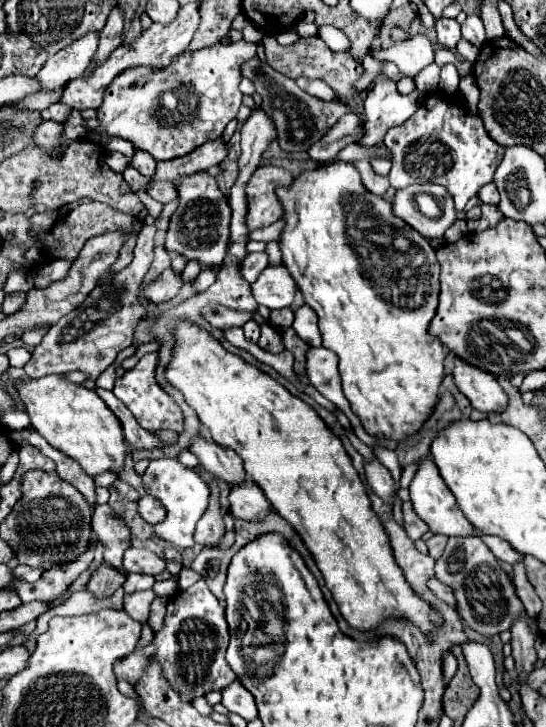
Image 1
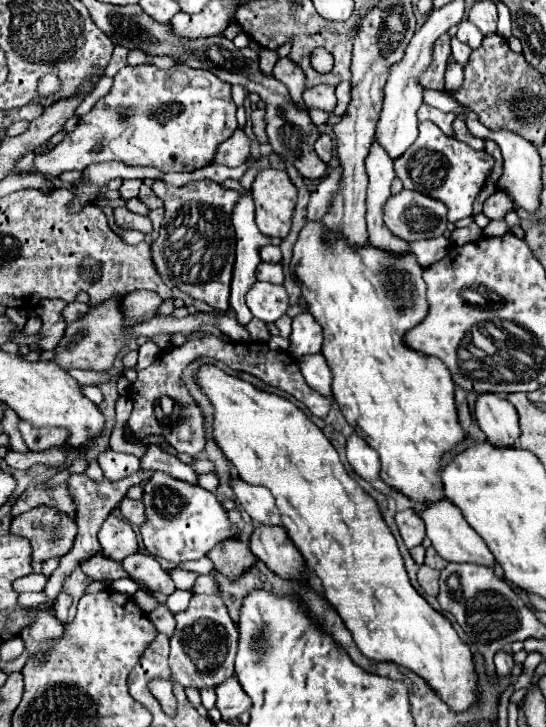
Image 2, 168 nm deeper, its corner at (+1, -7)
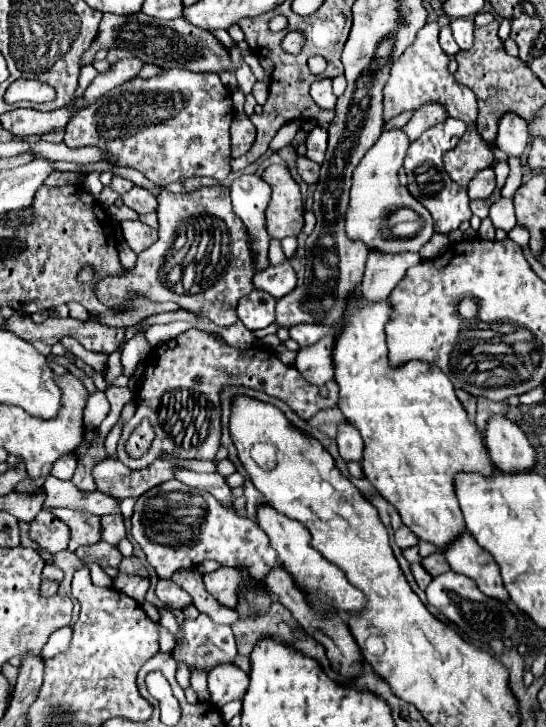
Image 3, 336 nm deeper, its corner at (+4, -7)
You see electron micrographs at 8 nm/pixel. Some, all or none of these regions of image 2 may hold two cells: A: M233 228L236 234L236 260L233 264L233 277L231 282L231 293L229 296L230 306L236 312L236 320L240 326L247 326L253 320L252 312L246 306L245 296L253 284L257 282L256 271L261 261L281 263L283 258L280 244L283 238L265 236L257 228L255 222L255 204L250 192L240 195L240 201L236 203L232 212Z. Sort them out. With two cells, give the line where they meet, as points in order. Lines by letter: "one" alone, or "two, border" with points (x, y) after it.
A: two, border (278, 247), (271, 244), (265, 245), (259, 252), (261, 260)

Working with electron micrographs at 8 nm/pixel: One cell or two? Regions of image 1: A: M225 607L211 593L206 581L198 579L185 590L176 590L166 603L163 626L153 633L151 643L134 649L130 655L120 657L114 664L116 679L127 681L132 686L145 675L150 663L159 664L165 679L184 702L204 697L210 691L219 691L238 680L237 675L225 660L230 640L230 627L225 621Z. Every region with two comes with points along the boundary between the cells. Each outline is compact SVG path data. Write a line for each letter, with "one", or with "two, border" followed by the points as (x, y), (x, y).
A: one

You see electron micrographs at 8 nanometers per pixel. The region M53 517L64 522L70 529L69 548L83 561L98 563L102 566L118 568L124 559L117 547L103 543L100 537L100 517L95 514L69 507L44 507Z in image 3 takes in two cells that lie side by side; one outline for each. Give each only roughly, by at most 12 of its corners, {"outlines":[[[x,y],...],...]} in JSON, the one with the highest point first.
{"outlines":[[[44,507],[70,529],[74,553],[101,541],[100,517],[69,507]],[[102,541],[74,553],[83,561],[116,569],[124,559]]]}

